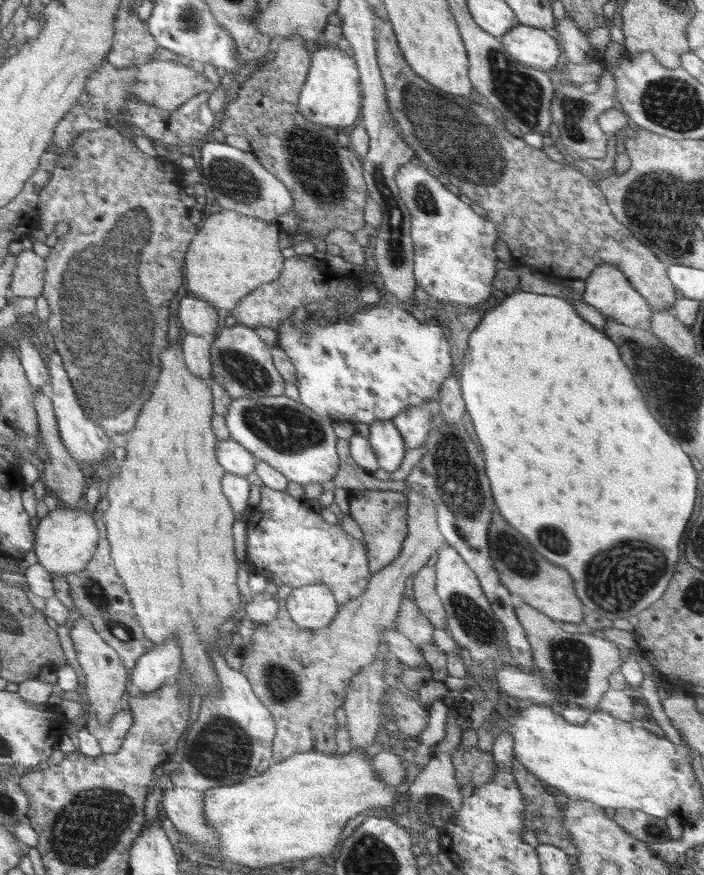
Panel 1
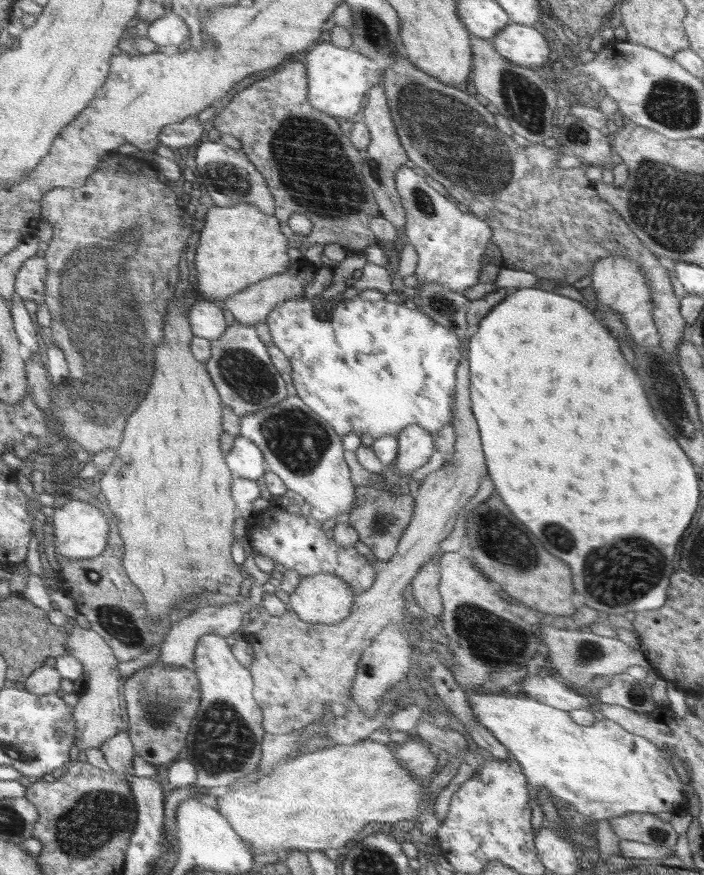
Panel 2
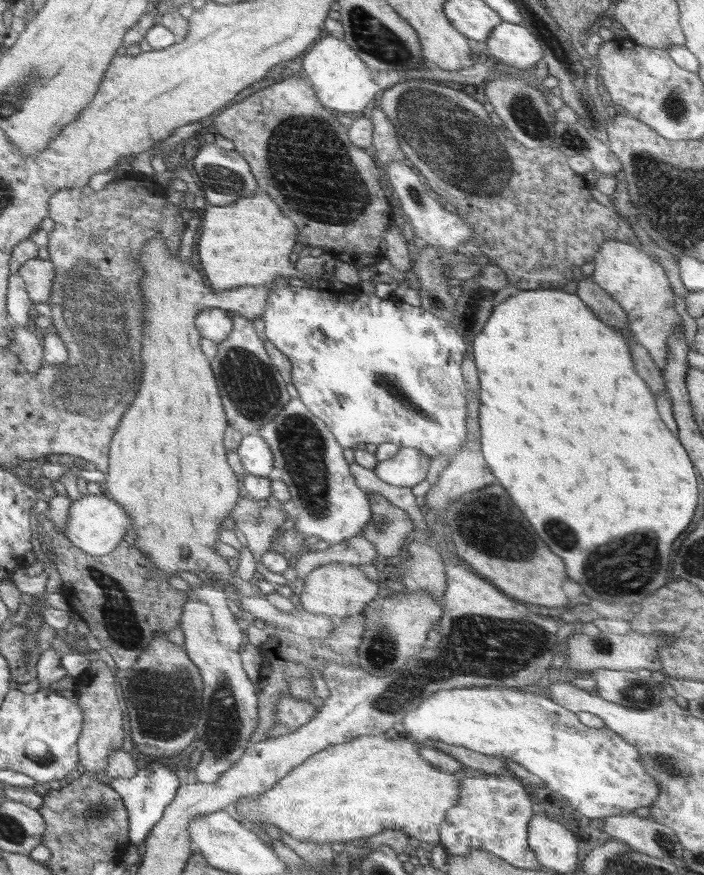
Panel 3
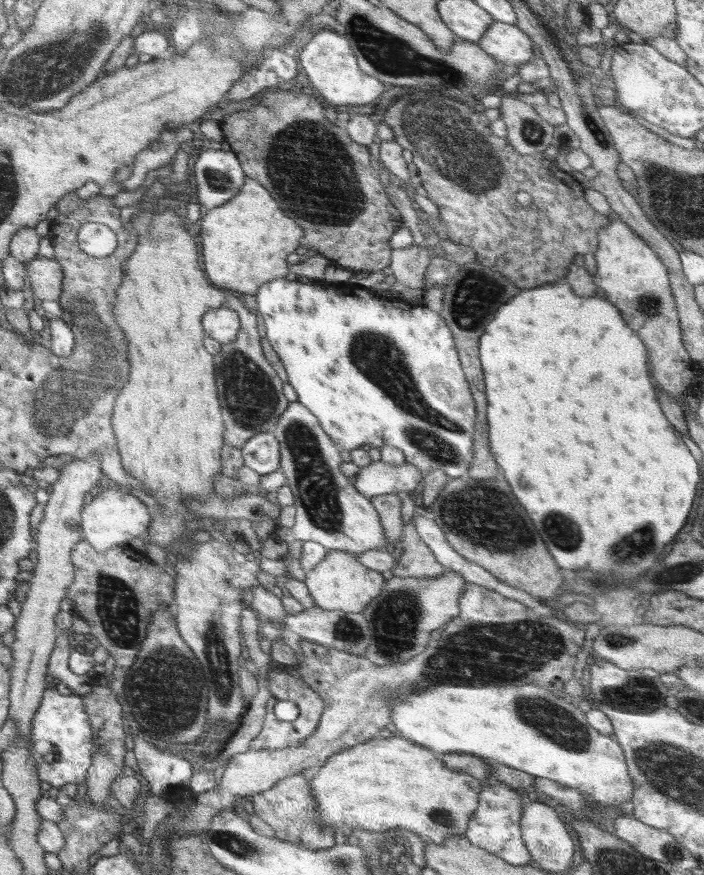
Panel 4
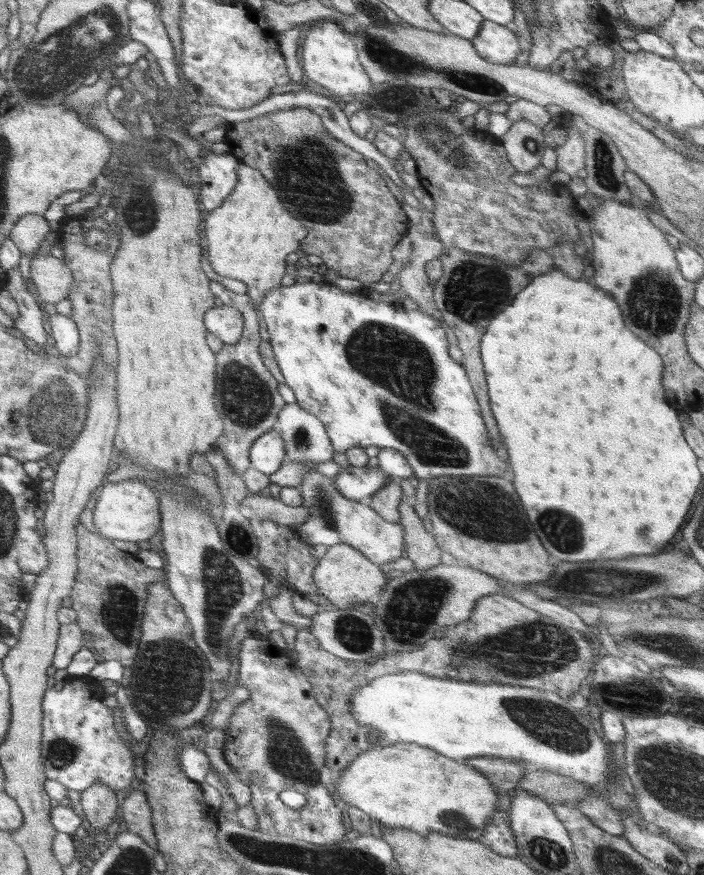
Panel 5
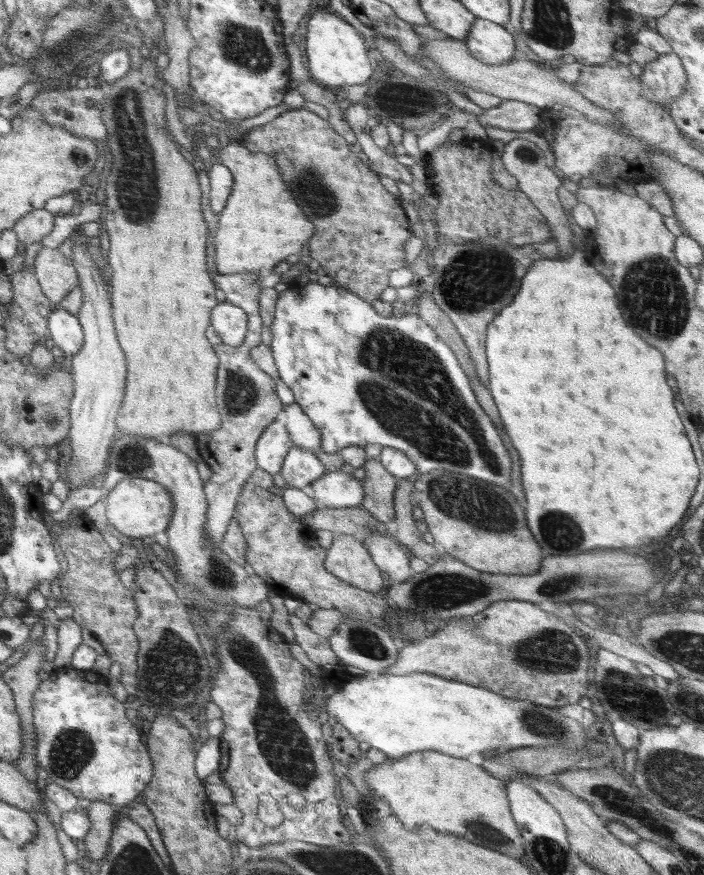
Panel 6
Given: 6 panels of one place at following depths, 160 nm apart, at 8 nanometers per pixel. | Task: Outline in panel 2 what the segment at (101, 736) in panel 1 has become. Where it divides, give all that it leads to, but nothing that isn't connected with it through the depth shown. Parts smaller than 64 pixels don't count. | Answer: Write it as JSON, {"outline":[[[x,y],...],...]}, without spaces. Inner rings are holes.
{"outline":[[[122,728],[118,734],[106,740],[99,749],[104,753],[108,766],[115,770],[116,773],[135,774],[132,767],[132,758],[134,756],[133,745],[126,730]]]}

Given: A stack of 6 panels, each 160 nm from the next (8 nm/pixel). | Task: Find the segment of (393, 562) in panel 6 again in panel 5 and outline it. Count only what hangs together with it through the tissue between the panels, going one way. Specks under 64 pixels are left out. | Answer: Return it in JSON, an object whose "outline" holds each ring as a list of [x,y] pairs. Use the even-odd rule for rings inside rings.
{"outline":[[[309,468],[301,486],[298,486],[303,504],[309,508],[310,517],[301,525],[298,533],[302,540],[310,545],[323,544],[331,547],[340,543],[352,545],[370,562],[382,567],[387,562],[404,556],[404,529],[399,523],[392,524],[382,519],[378,512],[369,507],[367,501],[350,500],[340,494],[333,485],[332,477],[324,476]]]}

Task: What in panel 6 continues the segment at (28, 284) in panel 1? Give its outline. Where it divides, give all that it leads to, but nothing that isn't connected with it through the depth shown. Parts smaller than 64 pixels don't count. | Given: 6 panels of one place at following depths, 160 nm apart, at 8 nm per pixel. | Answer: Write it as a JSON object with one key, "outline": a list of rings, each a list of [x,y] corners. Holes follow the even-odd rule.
{"outline":[[[43,248],[36,256],[34,270],[43,294],[58,305],[78,284],[78,272],[71,258],[58,249]]]}

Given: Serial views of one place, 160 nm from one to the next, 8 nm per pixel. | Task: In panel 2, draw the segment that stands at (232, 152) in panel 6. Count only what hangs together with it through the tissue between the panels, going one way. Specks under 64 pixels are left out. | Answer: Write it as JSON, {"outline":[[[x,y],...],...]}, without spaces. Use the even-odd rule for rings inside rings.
{"outline":[[[253,204],[212,207],[200,234],[196,252],[197,290],[205,301],[223,301],[246,287],[288,271],[289,239],[282,234],[279,219]]]}

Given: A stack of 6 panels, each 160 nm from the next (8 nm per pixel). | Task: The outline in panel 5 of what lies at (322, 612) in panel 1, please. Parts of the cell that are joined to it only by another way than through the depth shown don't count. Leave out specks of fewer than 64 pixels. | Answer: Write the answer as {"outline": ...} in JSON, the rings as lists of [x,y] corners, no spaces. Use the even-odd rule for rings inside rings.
{"outline":[[[346,543],[328,547],[314,569],[313,579],[324,598],[338,609],[354,608],[374,600],[383,592],[388,581],[381,567],[370,562],[359,550]]]}

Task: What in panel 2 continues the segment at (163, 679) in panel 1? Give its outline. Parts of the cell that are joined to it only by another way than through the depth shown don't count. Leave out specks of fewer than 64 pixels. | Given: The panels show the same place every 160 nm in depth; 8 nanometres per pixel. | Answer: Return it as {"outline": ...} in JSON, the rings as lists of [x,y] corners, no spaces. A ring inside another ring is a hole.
{"outline":[[[253,584],[249,591],[250,593],[246,598],[238,597],[233,602],[224,605],[200,607],[196,609],[192,615],[189,615],[181,621],[173,619],[167,635],[160,644],[160,655],[156,663],[160,663],[165,667],[186,667],[194,658],[194,649],[197,640],[201,636],[208,633],[216,633],[217,635],[228,637],[232,632],[241,630],[245,626],[244,622],[247,621],[247,613],[249,613],[250,610],[260,608],[262,612],[265,613],[262,602],[263,594],[265,593],[263,587],[259,584]]]}

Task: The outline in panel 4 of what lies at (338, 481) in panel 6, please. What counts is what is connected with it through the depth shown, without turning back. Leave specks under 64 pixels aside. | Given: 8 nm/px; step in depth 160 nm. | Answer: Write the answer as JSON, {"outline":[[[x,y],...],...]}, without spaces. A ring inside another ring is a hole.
{"outline":[[[382,460],[372,461],[352,478],[354,488],[371,499],[381,494],[397,493],[404,495],[414,491],[426,474],[417,466],[403,462],[400,466]]]}

